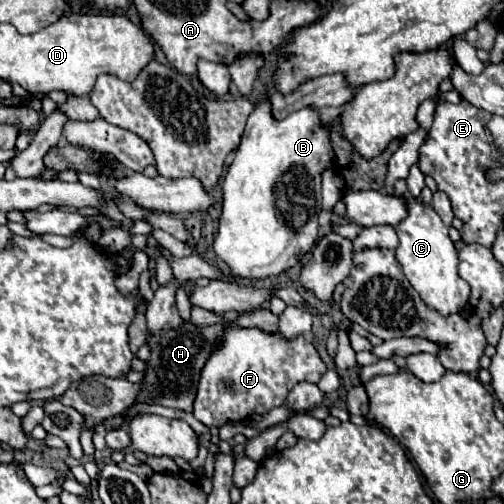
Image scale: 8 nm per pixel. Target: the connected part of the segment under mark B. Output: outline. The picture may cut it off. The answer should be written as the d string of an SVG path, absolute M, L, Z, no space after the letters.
M263 98L255 104L247 120L235 162L229 166L223 180L223 214L219 234L213 244L215 252L231 266L237 276L251 280L277 276L299 264L301 258L313 248L319 236L317 214L321 212L321 172L331 166L333 158L335 152L329 140L329 130L315 106L305 106L279 120L271 112L269 98Z

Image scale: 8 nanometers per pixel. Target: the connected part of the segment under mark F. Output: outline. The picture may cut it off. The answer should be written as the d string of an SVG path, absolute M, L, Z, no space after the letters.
M227 328L217 350L207 358L197 386L193 416L205 426L221 428L227 422L241 422L249 416L267 414L283 406L291 388L299 382L317 384L327 372L315 346L303 336L287 340L281 334L261 328Z

